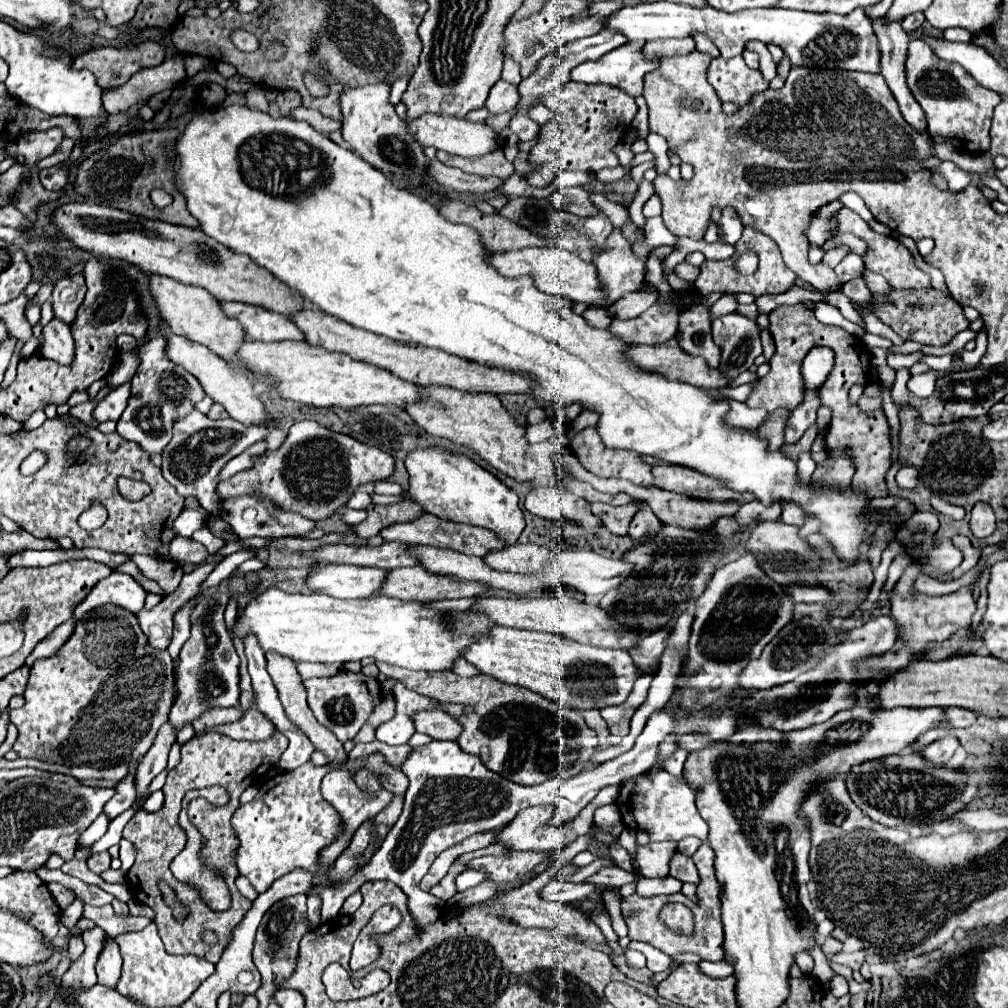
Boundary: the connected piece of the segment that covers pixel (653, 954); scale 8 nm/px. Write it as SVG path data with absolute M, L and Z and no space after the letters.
M630 942L628 948L642 952L642 954L648 958L648 970L652 970L654 974L656 974L656 972L664 972L664 970L668 968L670 958L668 958L668 954L660 952L658 948L654 948L654 946L646 944L646 942Z

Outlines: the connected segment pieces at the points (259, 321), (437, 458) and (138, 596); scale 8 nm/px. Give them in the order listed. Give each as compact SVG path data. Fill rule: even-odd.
M220 302L226 316L236 318L250 340L278 342L278 340L304 340L304 334L288 318L260 310L260 306L248 306L246 302Z
M440 446L408 452L404 466L410 474L408 496L424 506L426 512L454 522L474 524L498 532L506 544L514 544L524 530L524 516L518 506L518 494L494 474L484 470L472 458Z
M112 572L108 578L100 580L90 590L90 594L84 598L80 606L76 606L74 618L82 618L90 610L104 604L116 604L124 610L140 612L144 608L144 598L146 598L146 590L130 574Z

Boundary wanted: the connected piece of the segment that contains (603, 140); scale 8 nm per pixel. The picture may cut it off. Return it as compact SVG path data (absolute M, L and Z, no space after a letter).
M566 82L558 90L546 96L544 104L552 108L556 114L550 122L546 122L540 130L538 144L530 150L530 164L536 164L532 172L528 172L526 180L530 186L544 188L548 186L562 170L582 170L582 172L598 172L602 168L618 166L618 156L614 148L620 144L622 134L628 132L638 106L636 102L614 86L588 86Z

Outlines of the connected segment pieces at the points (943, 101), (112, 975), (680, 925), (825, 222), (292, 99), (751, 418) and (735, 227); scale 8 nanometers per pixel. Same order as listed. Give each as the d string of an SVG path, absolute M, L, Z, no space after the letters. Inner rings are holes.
M912 40L906 60L908 88L926 112L928 134L934 142L952 142L970 152L986 152L990 148L990 122L992 110L1000 102L1000 96L982 88L960 64L948 64L936 58L926 42Z
M108 940L98 958L98 964L96 964L98 984L116 988L116 984L120 980L120 970L122 970L122 956L120 956L118 944L114 940Z
M666 904L660 910L660 920L676 934L692 934L694 930L694 916L682 904Z
M812 216L810 226L806 226L806 230L808 230L808 234L806 234L808 242L810 242L810 244L816 244L816 246L824 244L824 242L826 242L826 232L828 232L830 228L832 228L832 220L820 218L820 216Z
M282 90L278 92L275 100L277 103L280 113L283 116L290 116L290 112L302 105L300 94L294 90Z
M718 398L720 402L728 402L730 410L724 416L724 422L728 422L728 426L736 426L736 428L750 428L756 430L762 420L768 416L766 410L762 408L748 408L744 402L736 402L732 398Z
M726 208L721 213L720 224L723 236L720 238L720 241L725 244L736 244L740 234L742 234L740 218L738 218L736 210L732 210L732 208Z

